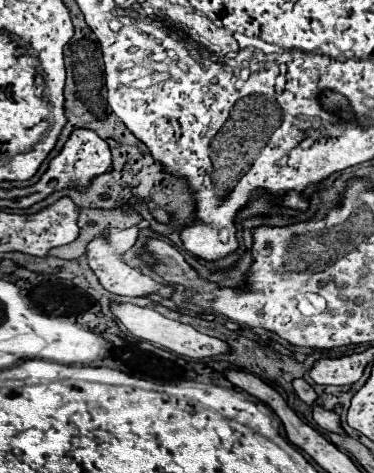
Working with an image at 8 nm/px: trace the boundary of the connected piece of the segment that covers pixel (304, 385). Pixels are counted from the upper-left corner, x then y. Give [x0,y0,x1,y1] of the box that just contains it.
[293,378,317,404]

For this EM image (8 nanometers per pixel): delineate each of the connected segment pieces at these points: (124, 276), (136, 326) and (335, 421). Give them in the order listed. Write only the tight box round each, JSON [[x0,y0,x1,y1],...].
[[85,226,175,298],[111,302,229,360],[313,404,345,434]]

